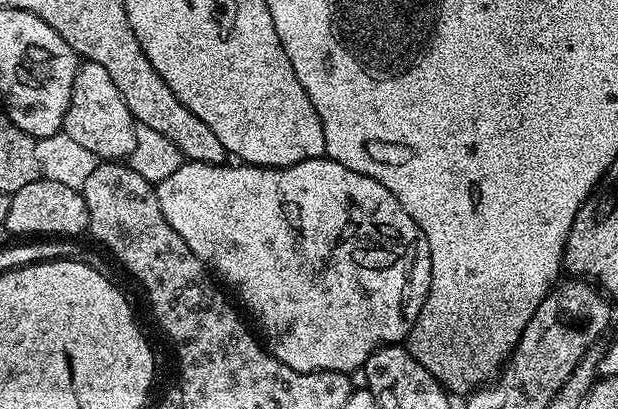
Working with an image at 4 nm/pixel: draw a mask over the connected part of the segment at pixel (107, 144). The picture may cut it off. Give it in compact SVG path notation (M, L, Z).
M91 60L81 65L78 73L73 73L72 83L69 85L70 108L62 127L72 142L84 146L84 150L92 150L95 158L102 162L122 162L134 152L138 140L134 137L136 121L128 110L124 98L120 98L120 90L116 90L108 70Z

